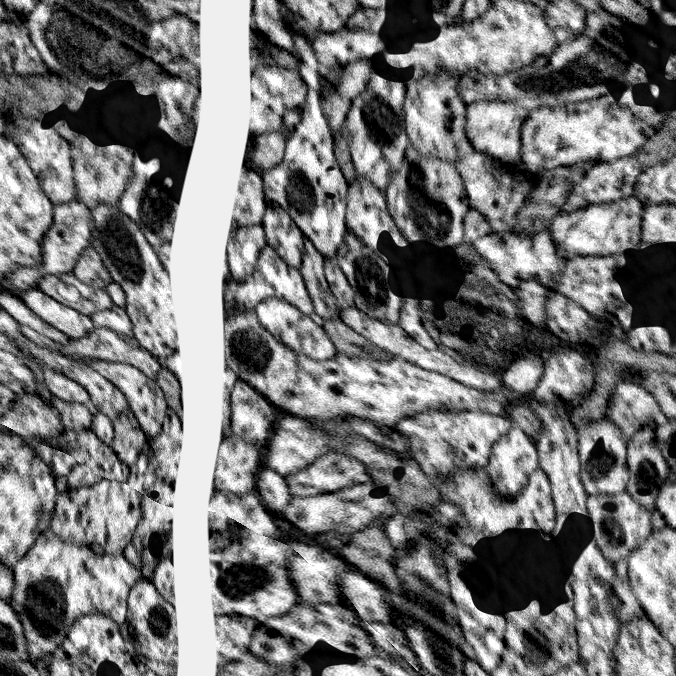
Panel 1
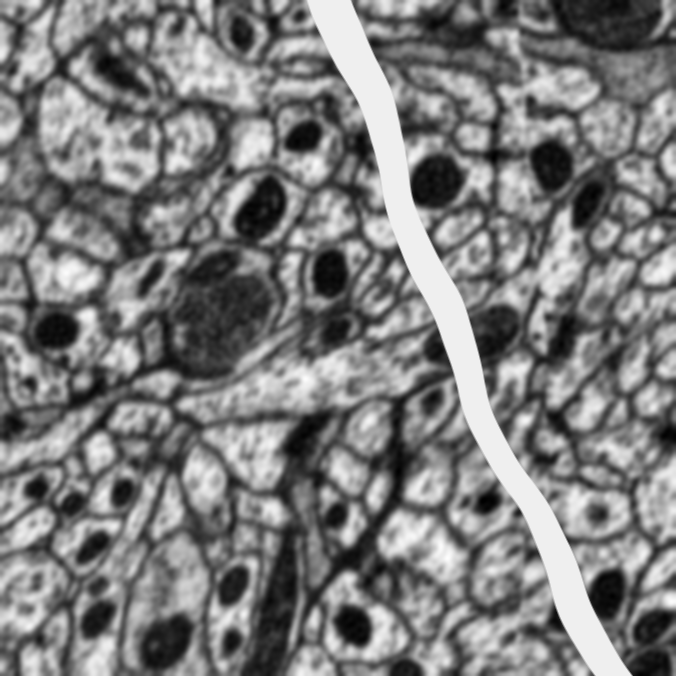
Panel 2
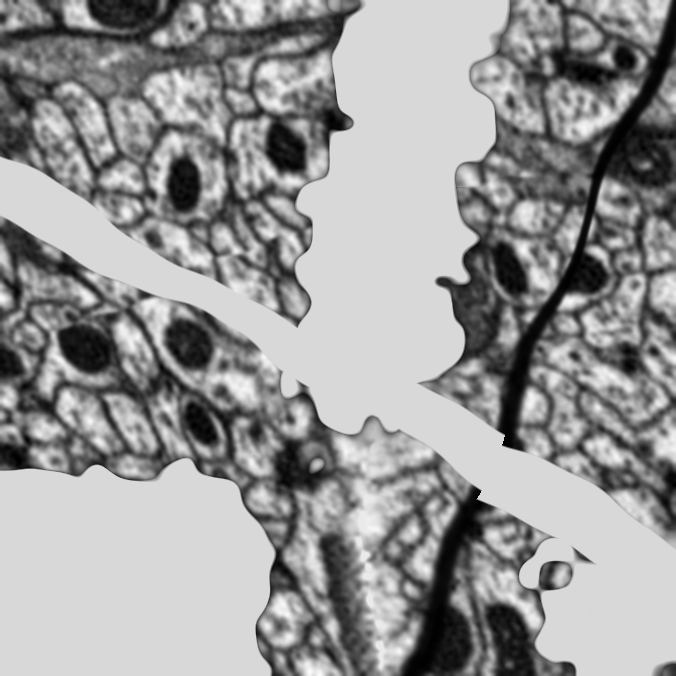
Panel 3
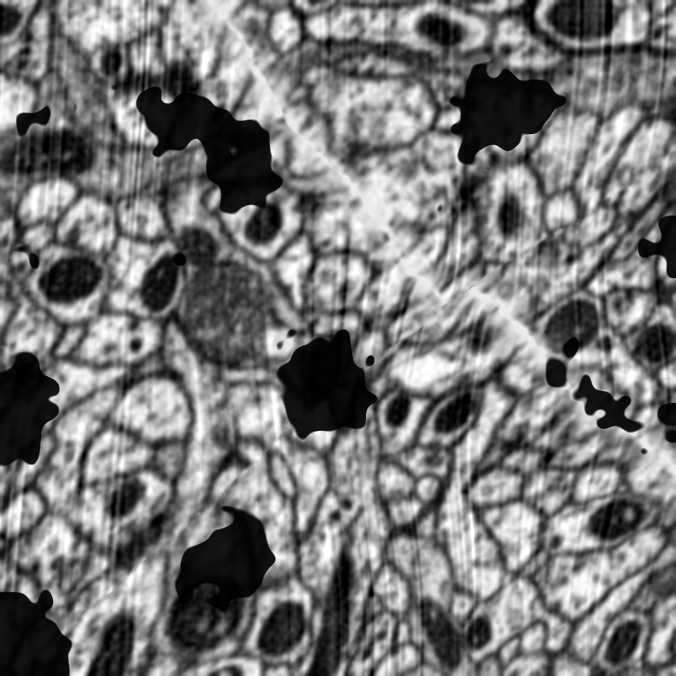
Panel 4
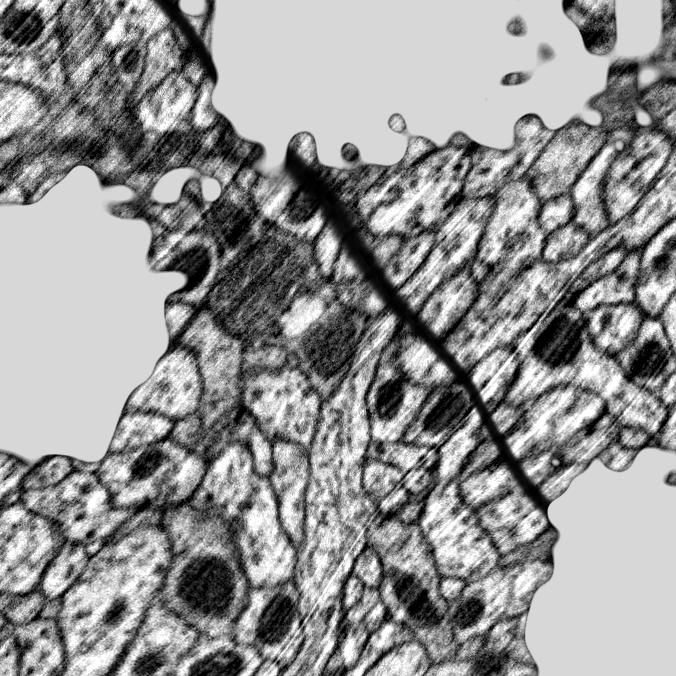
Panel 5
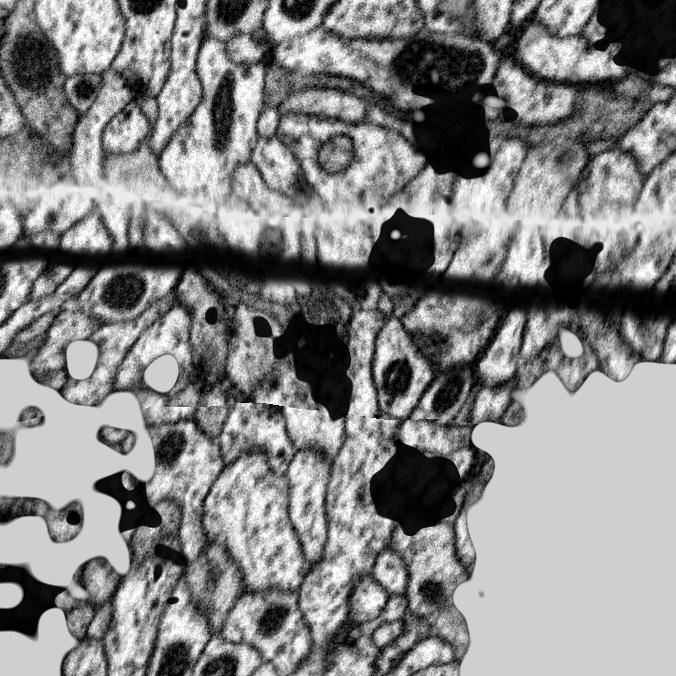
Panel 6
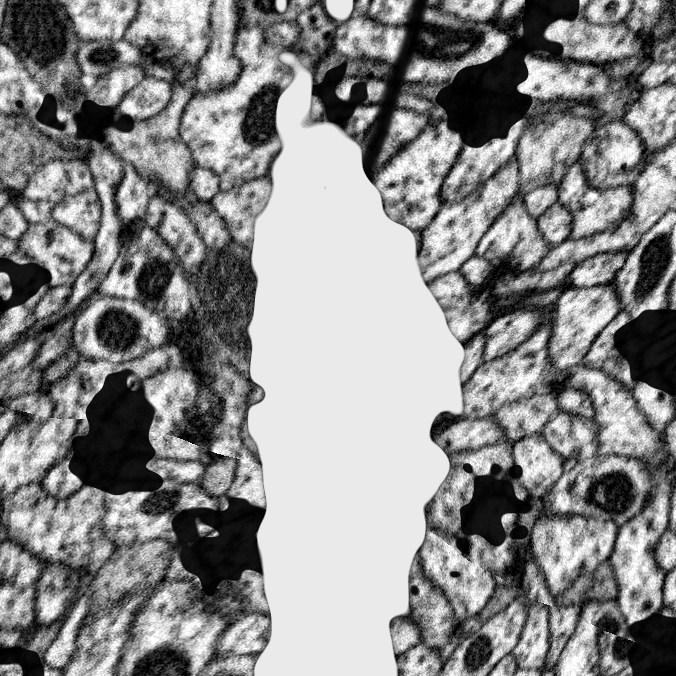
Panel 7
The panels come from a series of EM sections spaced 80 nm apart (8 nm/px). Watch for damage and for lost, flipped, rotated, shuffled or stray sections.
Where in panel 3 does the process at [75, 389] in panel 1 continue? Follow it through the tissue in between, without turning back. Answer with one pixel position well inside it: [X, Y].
[1, 394]

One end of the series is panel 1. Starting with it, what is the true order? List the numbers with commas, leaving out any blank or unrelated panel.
1, 2, 3, 4, 5, 6, 7

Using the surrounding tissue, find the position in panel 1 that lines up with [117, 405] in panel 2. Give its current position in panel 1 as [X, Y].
[589, 366]

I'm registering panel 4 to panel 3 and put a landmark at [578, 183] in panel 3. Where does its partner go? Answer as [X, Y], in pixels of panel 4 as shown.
[102, 174]

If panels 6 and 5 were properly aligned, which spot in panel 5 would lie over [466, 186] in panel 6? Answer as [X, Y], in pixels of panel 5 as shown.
[490, 155]

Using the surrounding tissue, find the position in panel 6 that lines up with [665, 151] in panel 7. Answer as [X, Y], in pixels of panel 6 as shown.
[657, 184]

